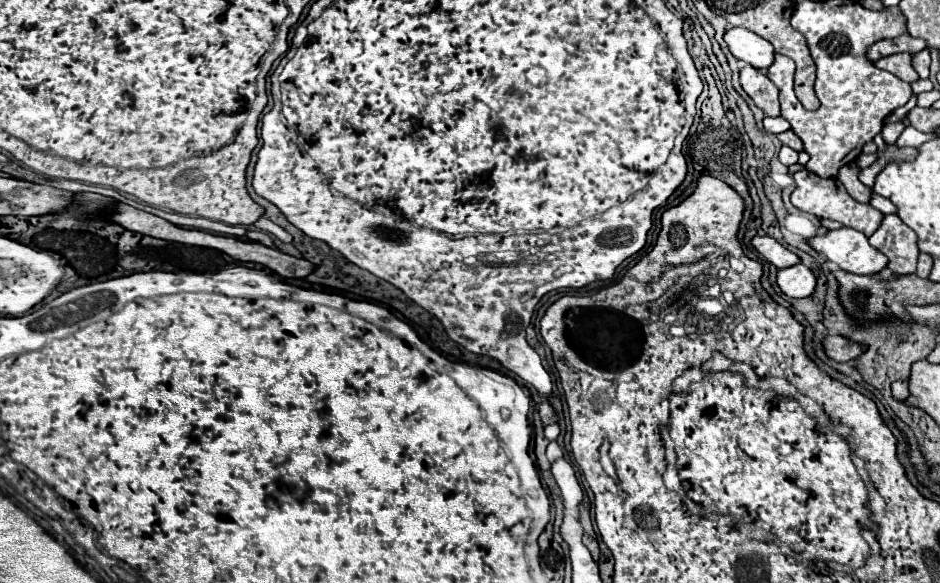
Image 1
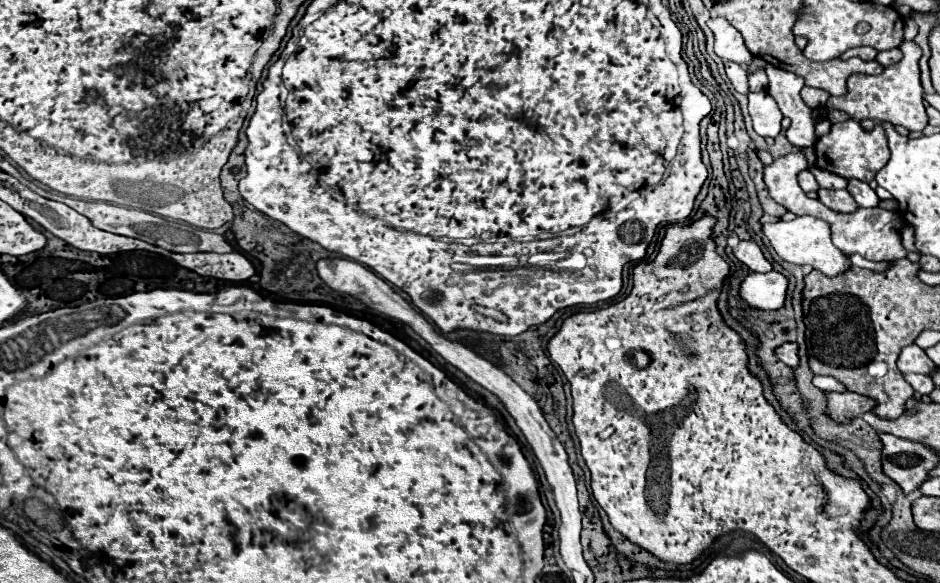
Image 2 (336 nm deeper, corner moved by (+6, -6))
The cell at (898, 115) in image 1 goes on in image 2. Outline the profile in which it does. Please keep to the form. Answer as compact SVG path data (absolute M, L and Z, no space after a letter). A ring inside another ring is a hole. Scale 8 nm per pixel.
M850 179L846 189L850 191L850 195L854 197L854 201L856 201L860 207L876 207L878 201L880 201L878 195L874 193L874 189L872 189L868 183L864 183L864 181Z

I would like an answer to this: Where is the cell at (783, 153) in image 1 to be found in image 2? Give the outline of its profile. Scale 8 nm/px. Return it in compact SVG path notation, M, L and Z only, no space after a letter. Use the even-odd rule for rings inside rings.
M800 171L798 173L798 183L800 183L800 187L808 193L808 191L818 191L818 183L816 183L816 179L814 179L814 175L810 173L810 171Z

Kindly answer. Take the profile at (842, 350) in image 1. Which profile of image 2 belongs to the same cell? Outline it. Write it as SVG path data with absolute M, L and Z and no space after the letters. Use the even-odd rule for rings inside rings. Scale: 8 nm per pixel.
M784 343L784 345L780 345L776 349L776 357L780 361L784 361L786 365L790 365L792 369L796 369L798 363L800 363L800 359L798 359L798 343Z

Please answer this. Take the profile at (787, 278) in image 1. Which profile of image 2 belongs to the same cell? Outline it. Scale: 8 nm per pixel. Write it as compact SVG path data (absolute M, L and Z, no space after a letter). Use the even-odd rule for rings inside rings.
M778 271L750 273L740 285L740 297L758 309L776 311L784 307L788 291L788 277Z

